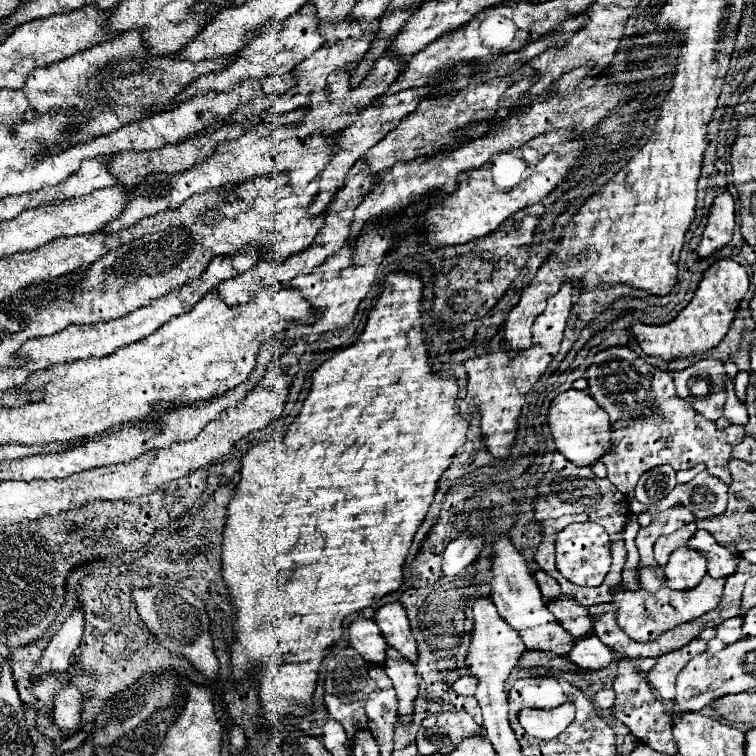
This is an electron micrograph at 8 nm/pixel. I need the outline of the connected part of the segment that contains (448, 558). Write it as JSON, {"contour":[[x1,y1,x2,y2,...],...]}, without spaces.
{"contour":[[479,536,475,538,455,538,447,544,443,552,443,564,441,564,441,576,451,578,461,574,473,560,477,560,479,552,483,548,483,540]]}

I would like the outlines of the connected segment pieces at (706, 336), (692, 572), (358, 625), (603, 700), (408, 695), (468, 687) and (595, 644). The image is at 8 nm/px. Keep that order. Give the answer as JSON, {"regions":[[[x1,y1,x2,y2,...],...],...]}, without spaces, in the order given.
{"regions":[[[717,258,703,272,703,278,695,290,693,300,679,312,677,318,673,318,669,324,659,324,659,326,633,322,631,332,645,354,661,356,663,360,673,360,677,356,691,356,709,350,717,346,727,334,735,318,735,308,739,306,747,288,749,288,747,270,731,258]],[[683,546,669,556,669,562,663,566,663,572,669,588,693,588,707,572,707,558,703,552]],[[353,620,349,626,349,642,369,664,383,664,387,642,373,620]],[[601,688,601,690,597,690,595,696,593,696,593,704,595,704,597,708,611,708,613,700,615,700,615,692,613,692,611,688]],[[389,648,387,660,385,660,385,672,393,680,393,688,397,692,399,716,403,722,409,724,411,712,413,712,413,700,419,690,419,680,415,676,415,668,405,656,401,656,397,650]],[[461,676,459,680,455,680,451,684,451,688,457,692,457,694,463,694,463,696,471,696,475,694,475,688,477,688,477,680,473,676]],[[587,634,583,638,575,638,575,646,571,648,569,658,581,668,599,670,613,660,613,654,595,634]]]}

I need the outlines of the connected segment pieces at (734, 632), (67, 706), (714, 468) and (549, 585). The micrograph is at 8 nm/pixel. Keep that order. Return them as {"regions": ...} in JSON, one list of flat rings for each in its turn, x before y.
{"regions":[[[735,616,735,618,729,618,725,622,721,622,719,626,715,626,715,636,719,640,723,640,725,644,731,644,735,640,739,640,739,632,741,632,741,622,743,618,741,616]],[[71,684,59,692,55,698,55,710,53,710,53,722,59,726,59,730,65,736,75,734,81,728,81,708,83,708,83,696,77,692,77,688]],[[611,346,597,352,585,370,585,378,589,382,587,392,611,420,611,450,601,456,601,462,607,466,607,478,621,494,633,496,639,476,661,464,669,464,675,470,705,464,713,476,731,484,731,450,745,438,741,424,729,424,719,430,715,422,695,412,687,400,677,396,671,374,647,364,629,346]],[[541,568,535,570,535,580,537,580,539,588,541,588,541,594,543,594,547,600,553,600,553,598,557,598,557,596,561,594,559,582,557,582,555,578,547,576,547,572,543,572]]]}

